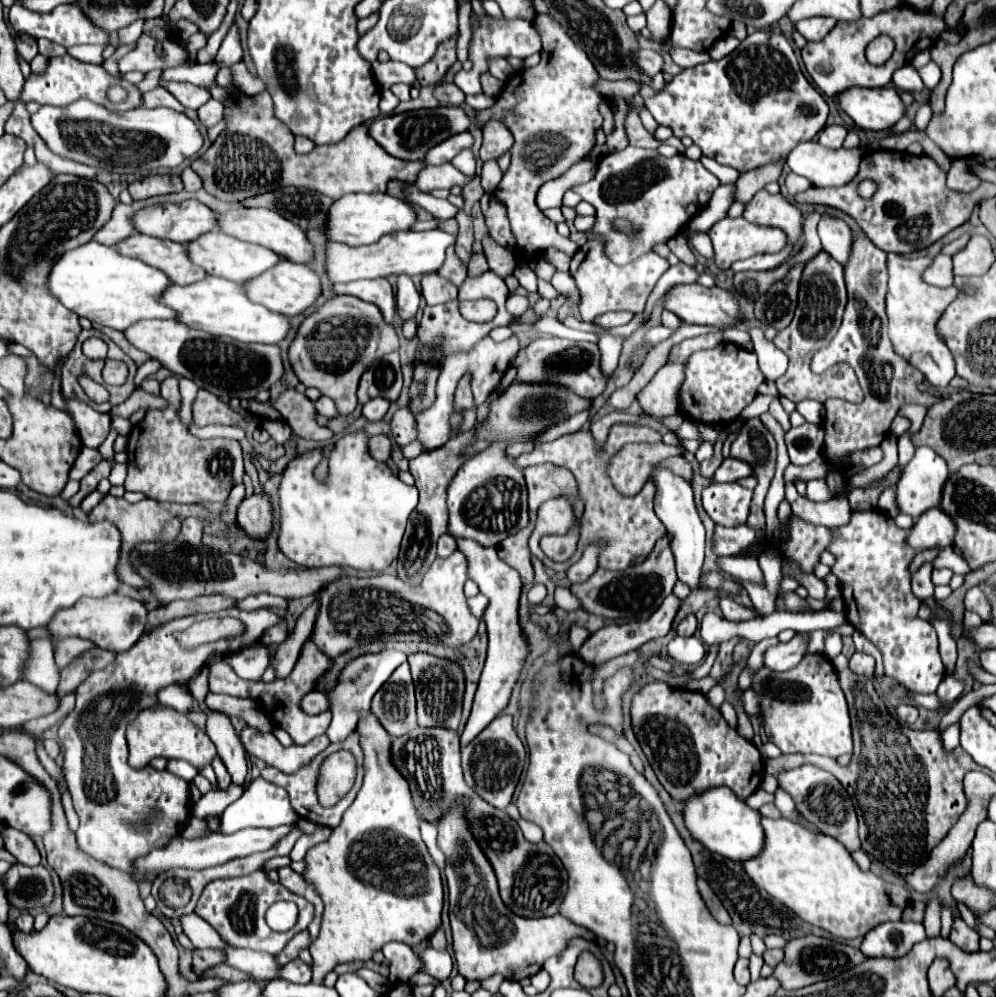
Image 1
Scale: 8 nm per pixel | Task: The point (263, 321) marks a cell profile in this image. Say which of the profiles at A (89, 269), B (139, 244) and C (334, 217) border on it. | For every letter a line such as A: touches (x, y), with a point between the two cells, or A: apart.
A: touches (164, 305)
B: touches (188, 284)
C: apart

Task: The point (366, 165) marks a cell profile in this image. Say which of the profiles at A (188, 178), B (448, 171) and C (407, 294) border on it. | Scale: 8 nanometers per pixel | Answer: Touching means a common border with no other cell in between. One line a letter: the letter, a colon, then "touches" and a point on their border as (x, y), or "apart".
A: touches (198, 174)
B: touches (417, 174)
C: apart

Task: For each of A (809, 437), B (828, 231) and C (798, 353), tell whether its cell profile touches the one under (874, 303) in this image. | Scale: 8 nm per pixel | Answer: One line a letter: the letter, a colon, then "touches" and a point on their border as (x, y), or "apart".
A: touches (823, 439)
B: touches (850, 247)
C: touches (838, 327)

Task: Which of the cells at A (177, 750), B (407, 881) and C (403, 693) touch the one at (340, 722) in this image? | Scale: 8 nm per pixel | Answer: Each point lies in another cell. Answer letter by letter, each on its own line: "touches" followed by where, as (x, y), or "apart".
A: apart
B: touches (359, 719)
C: touches (383, 684)

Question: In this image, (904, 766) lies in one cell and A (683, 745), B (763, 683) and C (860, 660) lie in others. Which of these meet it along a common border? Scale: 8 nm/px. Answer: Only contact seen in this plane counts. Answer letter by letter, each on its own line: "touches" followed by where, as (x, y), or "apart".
A: touches (764, 767)
B: touches (847, 711)
C: touches (860, 674)

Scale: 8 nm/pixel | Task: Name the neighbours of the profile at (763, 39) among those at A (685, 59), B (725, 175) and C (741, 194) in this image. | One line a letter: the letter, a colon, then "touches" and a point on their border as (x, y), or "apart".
A: touches (697, 64)
B: touches (722, 164)
C: touches (760, 166)

